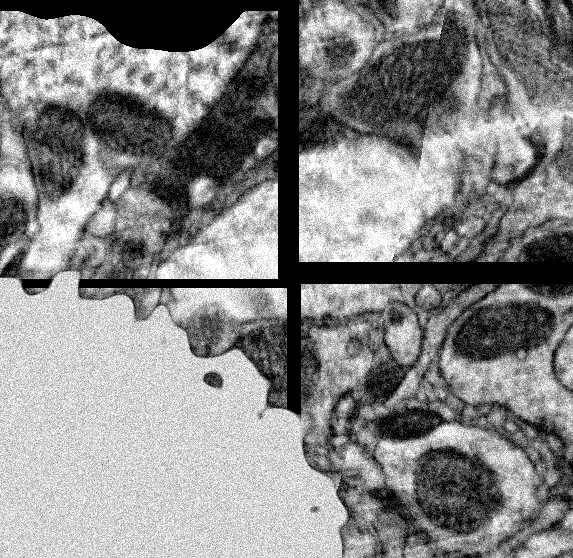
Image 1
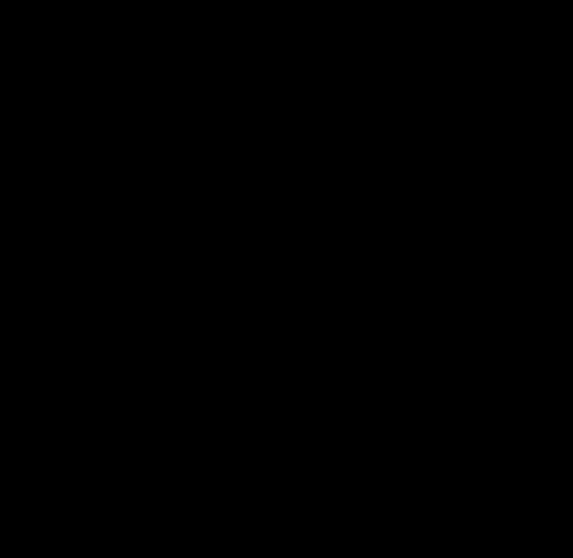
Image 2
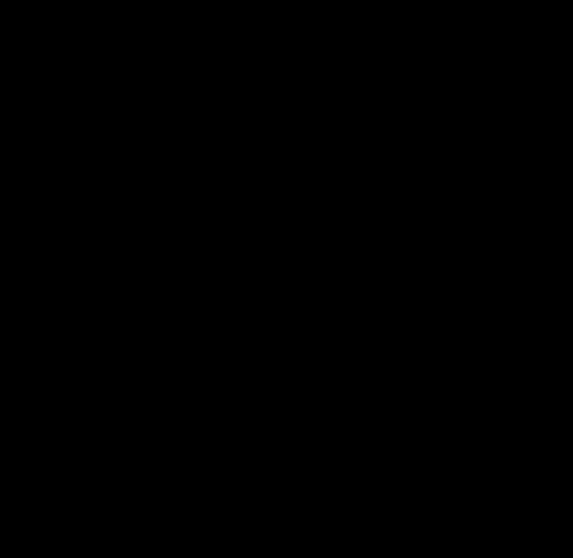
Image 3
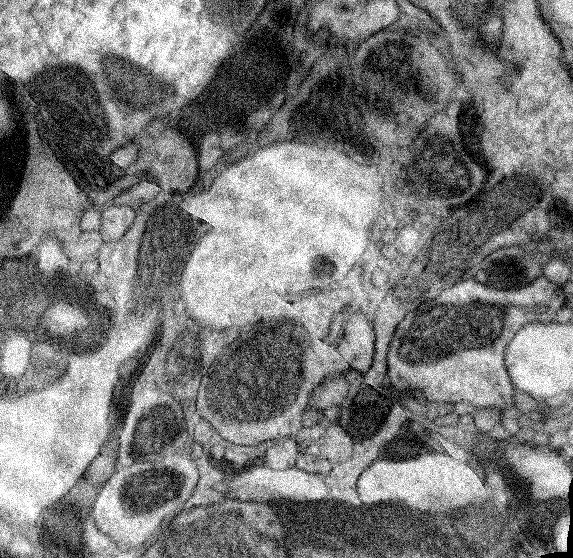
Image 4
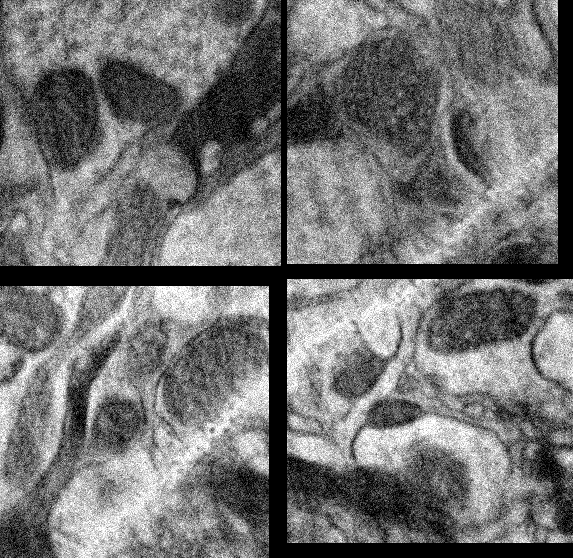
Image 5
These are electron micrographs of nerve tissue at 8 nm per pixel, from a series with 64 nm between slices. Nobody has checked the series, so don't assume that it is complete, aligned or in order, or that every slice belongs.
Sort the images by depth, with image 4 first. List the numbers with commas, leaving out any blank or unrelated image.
4, 5, 1

